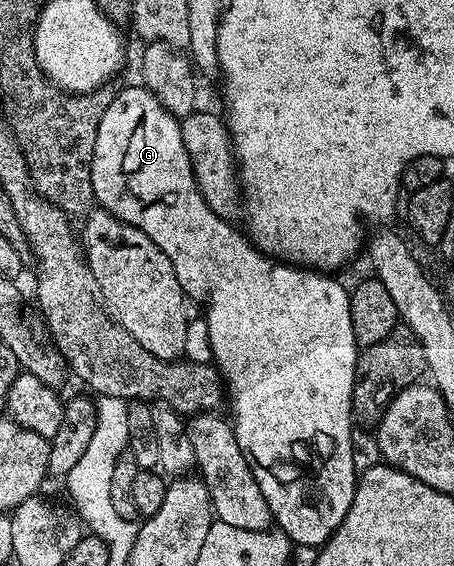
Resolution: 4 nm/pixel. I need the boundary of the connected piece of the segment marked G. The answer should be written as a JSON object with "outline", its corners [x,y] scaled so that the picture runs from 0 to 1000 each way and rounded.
{"outline":[[[264,155],[251,180],[233,187],[233,201],[225,201],[225,216],[216,216],[216,237],[207,244],[207,272],[203,274],[203,334],[211,345],[209,359],[227,373],[258,382],[269,392],[313,406],[374,456],[374,470],[383,470],[383,484],[392,484],[392,498],[401,505],[407,525],[416,532],[434,530],[449,537],[452,551],[445,564],[458,572],[460,608],[474,648],[485,652],[487,666],[498,680],[498,696],[511,707],[511,735],[507,747],[524,774],[524,788],[533,788],[533,802],[542,802],[542,816],[568,852],[568,866],[577,866],[577,880],[586,880],[586,894],[599,905],[606,931],[632,947],[645,963],[672,961],[703,970],[753,929],[753,915],[771,901],[780,887],[780,866],[789,846],[784,806],[775,800],[775,698],[784,680],[784,631],[789,610],[780,597],[780,569],[771,562],[771,516],[756,509],[744,496],[731,495],[729,486],[681,477],[667,470],[645,470],[619,463],[597,452],[581,451],[535,408],[518,410],[504,390],[491,389],[454,357],[454,350],[432,330],[432,309],[419,286],[419,272],[410,272],[410,258],[401,258],[396,212],[379,205],[330,166],[324,155]]]}

